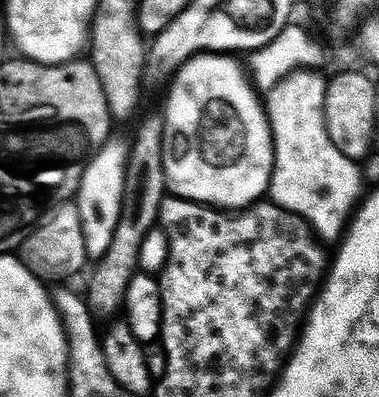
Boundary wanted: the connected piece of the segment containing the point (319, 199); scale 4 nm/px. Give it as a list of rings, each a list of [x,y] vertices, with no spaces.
[[[311,70],[298,71],[268,93],[266,115],[273,136],[274,168],[269,198],[274,205],[308,222],[320,241],[338,241],[362,199],[362,169],[331,143],[326,128],[326,79]]]

